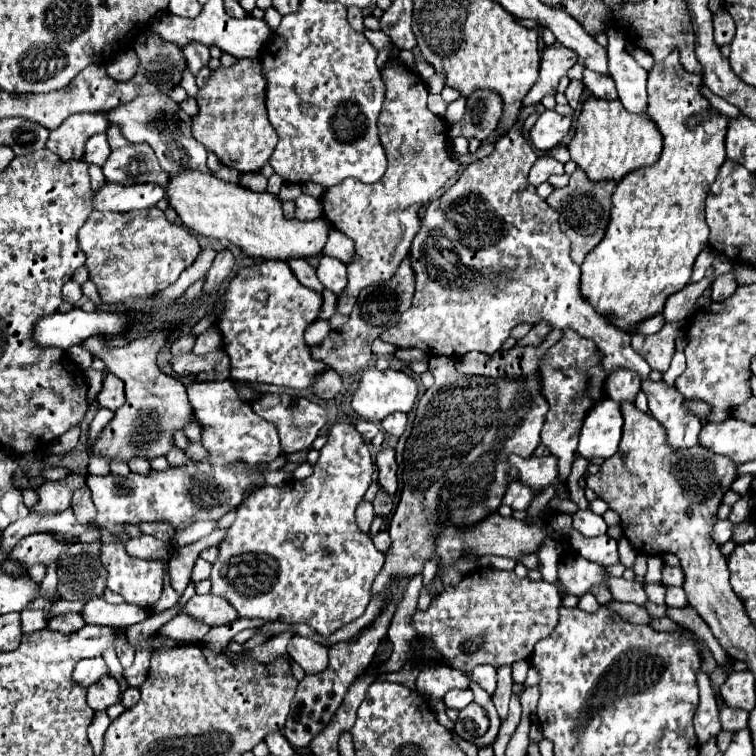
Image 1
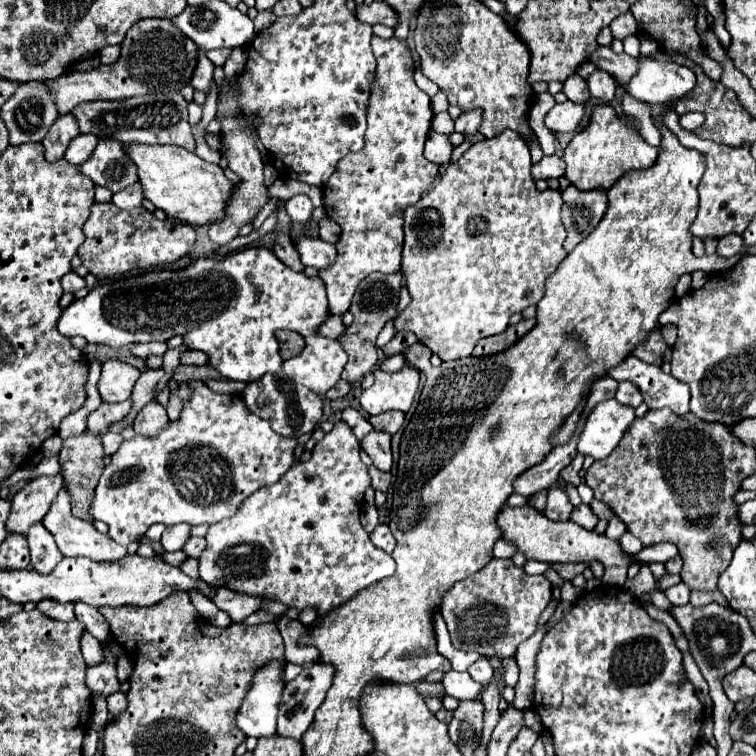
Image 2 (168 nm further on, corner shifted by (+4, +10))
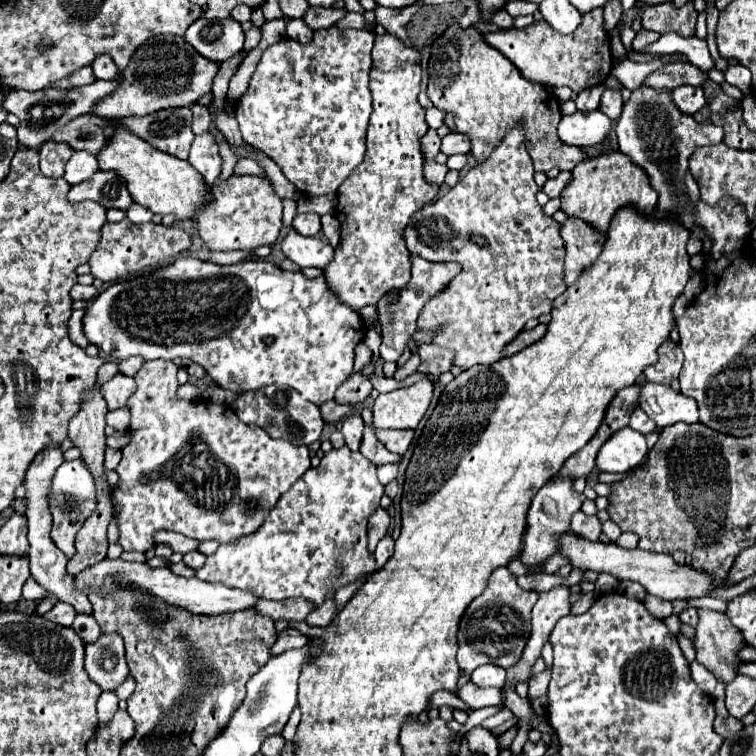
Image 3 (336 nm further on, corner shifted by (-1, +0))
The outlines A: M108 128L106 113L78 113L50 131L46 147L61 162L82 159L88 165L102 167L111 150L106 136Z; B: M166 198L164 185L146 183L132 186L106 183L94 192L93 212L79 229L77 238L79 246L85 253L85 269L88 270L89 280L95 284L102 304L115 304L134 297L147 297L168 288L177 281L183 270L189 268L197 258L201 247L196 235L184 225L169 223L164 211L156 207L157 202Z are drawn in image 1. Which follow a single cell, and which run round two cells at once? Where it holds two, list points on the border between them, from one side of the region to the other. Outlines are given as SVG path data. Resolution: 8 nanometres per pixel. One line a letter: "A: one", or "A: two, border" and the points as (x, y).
A: two, border (105, 132), (95, 133), (84, 144), (82, 159)
B: two, border (155, 206), (135, 209), (130, 212), (93, 209)

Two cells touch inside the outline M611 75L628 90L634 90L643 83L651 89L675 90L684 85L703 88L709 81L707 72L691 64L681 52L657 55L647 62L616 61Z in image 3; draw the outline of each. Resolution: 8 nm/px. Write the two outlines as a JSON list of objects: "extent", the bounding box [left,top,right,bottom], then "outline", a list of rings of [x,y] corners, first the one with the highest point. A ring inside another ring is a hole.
[{"extent":[611,52,688,90],"outline":[[[676,52],[675,54],[657,55],[647,62],[635,62],[629,59],[616,61],[612,66],[611,75],[622,84],[622,87],[634,90],[644,83],[649,74],[676,61],[688,61],[688,57],[681,52]]]},{"extent":[644,61,709,90],"outline":[[[676,61],[649,74],[644,84],[651,89],[675,90],[684,85],[703,88],[706,81],[709,81],[707,72],[703,72],[690,61]]]}]

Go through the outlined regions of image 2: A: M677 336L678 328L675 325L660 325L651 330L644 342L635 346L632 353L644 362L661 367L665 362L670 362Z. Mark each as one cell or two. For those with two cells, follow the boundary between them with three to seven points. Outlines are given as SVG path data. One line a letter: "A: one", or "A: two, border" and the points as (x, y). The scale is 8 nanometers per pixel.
A: two, border (659, 326), (660, 339), (671, 347)

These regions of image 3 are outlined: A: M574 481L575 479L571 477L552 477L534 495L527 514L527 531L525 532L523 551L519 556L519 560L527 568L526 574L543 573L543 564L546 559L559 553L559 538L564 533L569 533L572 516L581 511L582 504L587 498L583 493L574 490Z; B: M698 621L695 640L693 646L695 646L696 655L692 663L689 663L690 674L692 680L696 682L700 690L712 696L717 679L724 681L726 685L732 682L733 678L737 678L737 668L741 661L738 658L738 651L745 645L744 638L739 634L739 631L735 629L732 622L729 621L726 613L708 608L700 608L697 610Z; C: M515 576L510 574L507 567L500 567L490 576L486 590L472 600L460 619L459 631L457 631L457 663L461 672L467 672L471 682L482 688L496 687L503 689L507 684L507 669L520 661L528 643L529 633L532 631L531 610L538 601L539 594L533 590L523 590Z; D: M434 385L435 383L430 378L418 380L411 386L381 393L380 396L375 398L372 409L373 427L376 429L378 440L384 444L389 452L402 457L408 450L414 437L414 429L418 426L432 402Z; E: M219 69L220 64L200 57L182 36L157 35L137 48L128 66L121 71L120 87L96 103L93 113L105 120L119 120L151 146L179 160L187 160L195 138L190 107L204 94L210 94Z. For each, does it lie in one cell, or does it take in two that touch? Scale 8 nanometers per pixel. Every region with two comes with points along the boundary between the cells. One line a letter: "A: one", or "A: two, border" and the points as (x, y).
A: one
B: two, border (695, 659), (709, 669), (717, 678)
C: two, border (506, 669), (500, 665), (486, 663), (476, 667), (468, 676)
D: two, border (376, 429), (410, 428), (413, 430)
E: two, border (189, 107), (169, 107), (158, 109), (146, 115), (131, 115), (118, 119)

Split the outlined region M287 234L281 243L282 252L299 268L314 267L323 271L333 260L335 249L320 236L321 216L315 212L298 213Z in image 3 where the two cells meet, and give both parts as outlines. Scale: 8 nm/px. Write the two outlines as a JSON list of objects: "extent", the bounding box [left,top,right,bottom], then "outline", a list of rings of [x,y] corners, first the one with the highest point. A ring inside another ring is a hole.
[{"extent":[291,212,321,237],"outline":[[[315,212],[298,213],[293,219],[291,227],[307,237],[317,237],[321,234],[321,216]]]},{"extent":[281,227,335,271],"outline":[[[293,227],[287,234],[281,243],[282,252],[299,268],[314,267],[323,271],[333,260],[335,249],[322,236],[302,236]]]}]

